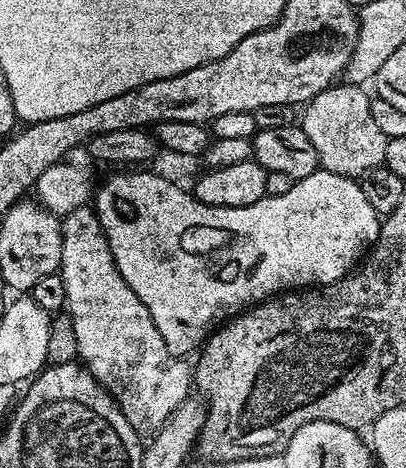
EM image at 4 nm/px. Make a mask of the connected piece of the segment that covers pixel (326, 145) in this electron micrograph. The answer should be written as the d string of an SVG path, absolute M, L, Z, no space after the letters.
M338 81L304 104L305 112L299 115L301 131L314 145L320 166L348 179L357 179L382 166L389 143L375 117L371 117L371 95L365 90L356 83Z

